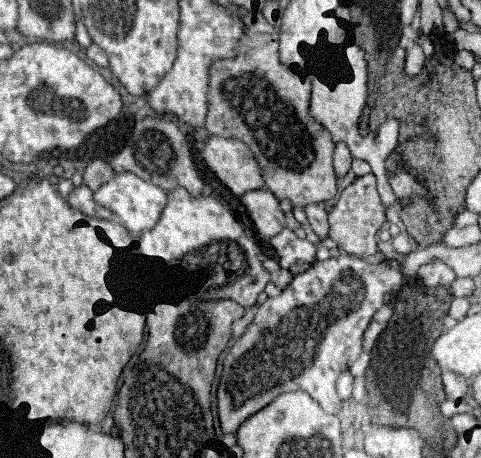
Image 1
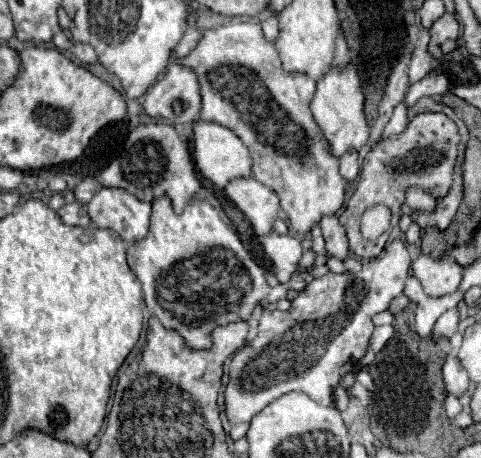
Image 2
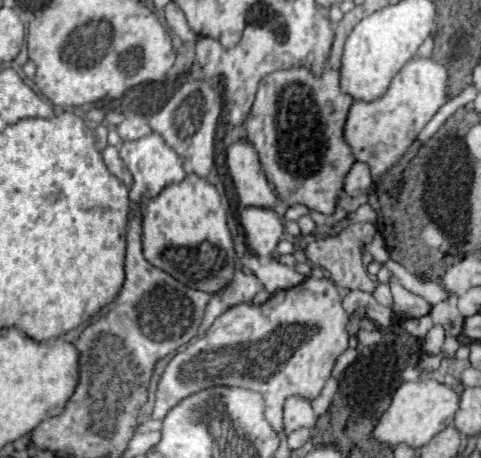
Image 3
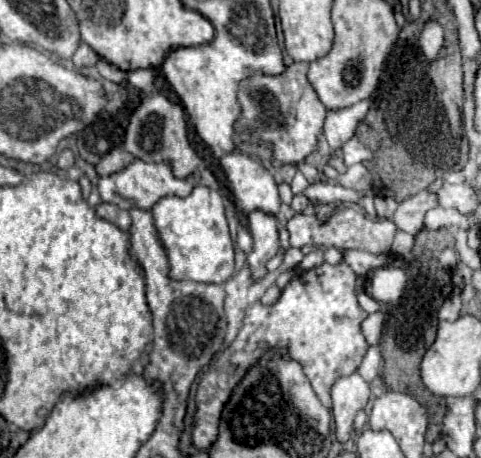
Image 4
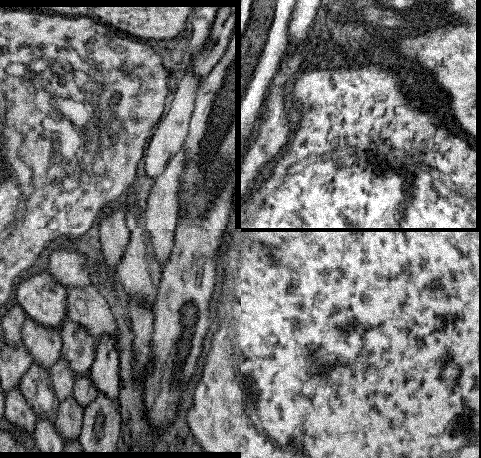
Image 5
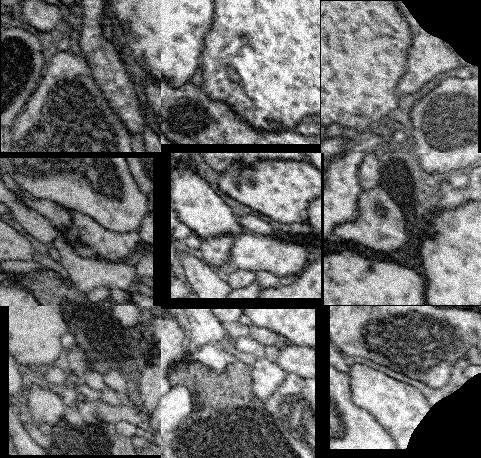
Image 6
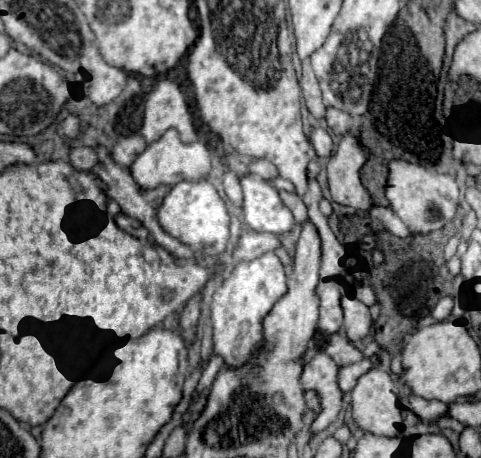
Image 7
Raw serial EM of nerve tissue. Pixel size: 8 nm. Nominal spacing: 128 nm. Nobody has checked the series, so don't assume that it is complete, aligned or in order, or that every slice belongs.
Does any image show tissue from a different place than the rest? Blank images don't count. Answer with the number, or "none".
5

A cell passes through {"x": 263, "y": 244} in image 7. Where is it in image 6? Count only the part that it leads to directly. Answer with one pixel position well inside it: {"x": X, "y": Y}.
{"x": 214, "y": 251}

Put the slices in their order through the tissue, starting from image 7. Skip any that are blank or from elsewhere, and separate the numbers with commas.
7, 6, 4, 3, 1, 2

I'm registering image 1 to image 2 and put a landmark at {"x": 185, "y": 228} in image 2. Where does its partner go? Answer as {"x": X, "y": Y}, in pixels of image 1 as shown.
{"x": 194, "y": 225}

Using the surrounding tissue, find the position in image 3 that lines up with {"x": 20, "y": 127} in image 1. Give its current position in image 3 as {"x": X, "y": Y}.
{"x": 68, "y": 65}

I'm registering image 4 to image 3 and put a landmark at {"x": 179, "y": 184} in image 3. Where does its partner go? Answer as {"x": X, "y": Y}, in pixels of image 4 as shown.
{"x": 173, "y": 200}

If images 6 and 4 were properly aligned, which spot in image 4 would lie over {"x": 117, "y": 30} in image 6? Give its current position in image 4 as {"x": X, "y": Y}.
{"x": 153, "y": 441}

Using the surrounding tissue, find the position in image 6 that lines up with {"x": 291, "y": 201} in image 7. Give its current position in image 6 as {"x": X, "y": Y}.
{"x": 244, "y": 275}

